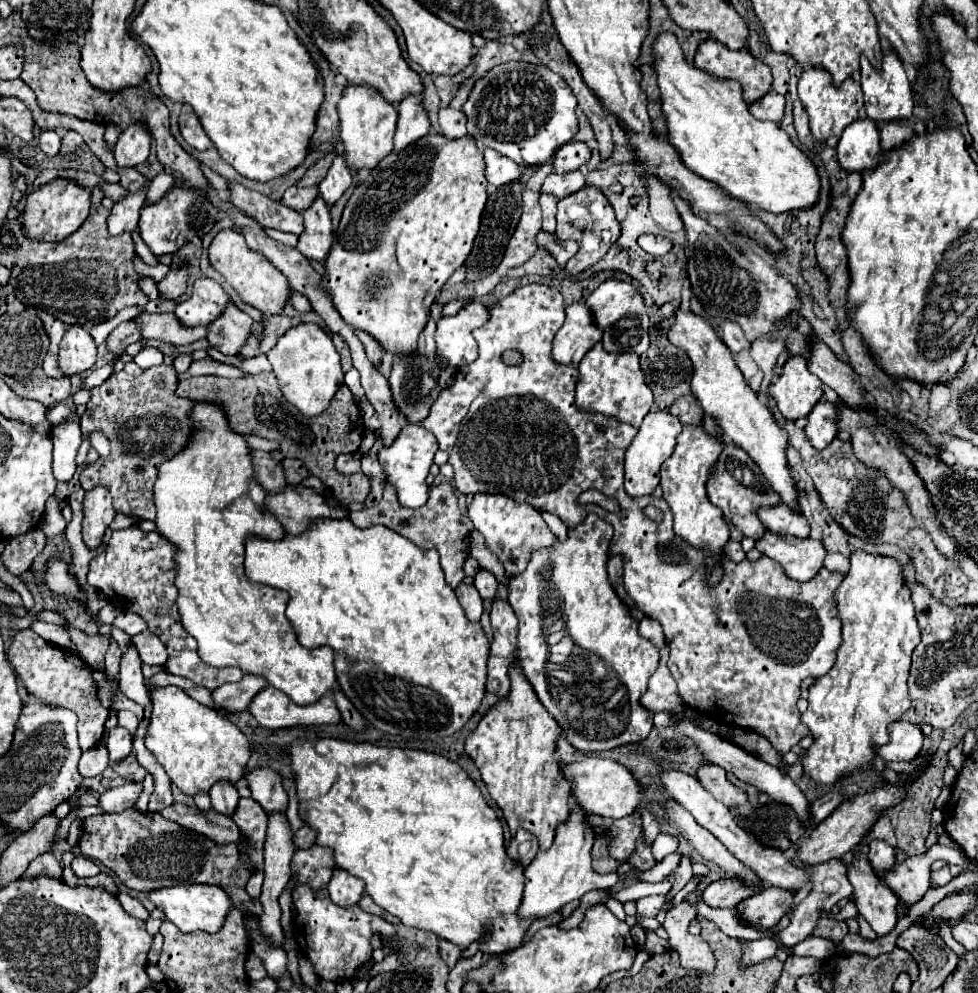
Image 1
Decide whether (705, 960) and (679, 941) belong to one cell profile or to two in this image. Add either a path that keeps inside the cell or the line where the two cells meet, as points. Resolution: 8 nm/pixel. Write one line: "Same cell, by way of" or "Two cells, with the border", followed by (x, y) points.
Same cell, by way of (695, 948)

